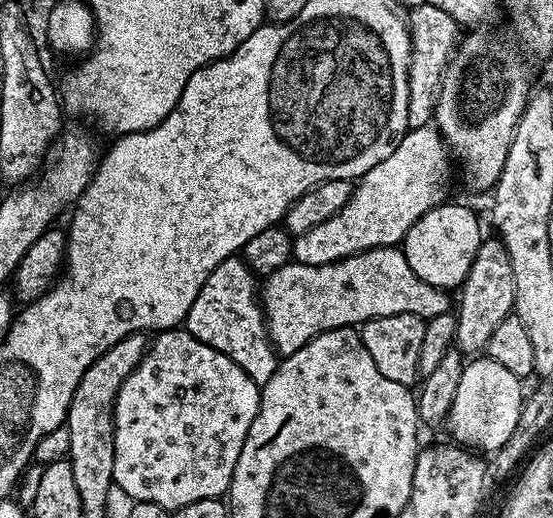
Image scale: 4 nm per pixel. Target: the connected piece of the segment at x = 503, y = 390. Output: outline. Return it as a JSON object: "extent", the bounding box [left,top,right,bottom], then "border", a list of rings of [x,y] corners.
{"extent":[447,357,525,453],"border":[[[477,357],[470,360],[463,371],[463,376],[459,381],[458,390],[455,393],[455,401],[451,405],[447,428],[450,429],[452,437],[456,444],[475,451],[489,451],[495,453],[498,449],[509,441],[509,437],[515,430],[517,421],[519,421],[520,411],[523,409],[525,400],[525,390],[523,391],[522,378],[517,377],[508,371],[507,367],[497,363],[488,357]]]}

